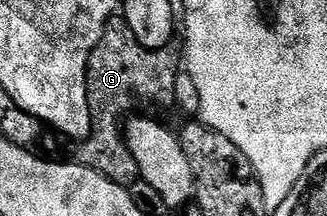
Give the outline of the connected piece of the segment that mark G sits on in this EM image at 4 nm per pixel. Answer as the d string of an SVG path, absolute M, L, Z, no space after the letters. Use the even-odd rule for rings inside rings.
M125 18L109 19L103 29L103 37L99 37L99 45L95 45L87 65L87 105L93 128L89 138L78 146L81 148L73 155L74 162L85 168L95 169L95 173L107 177L107 181L126 189L140 180L139 165L136 164L135 157L124 152L118 153L119 147L113 143L115 129L122 126L136 99L142 99L145 103L172 104L178 74L178 52L176 55L169 47L144 50L135 41L135 33L131 33Z

